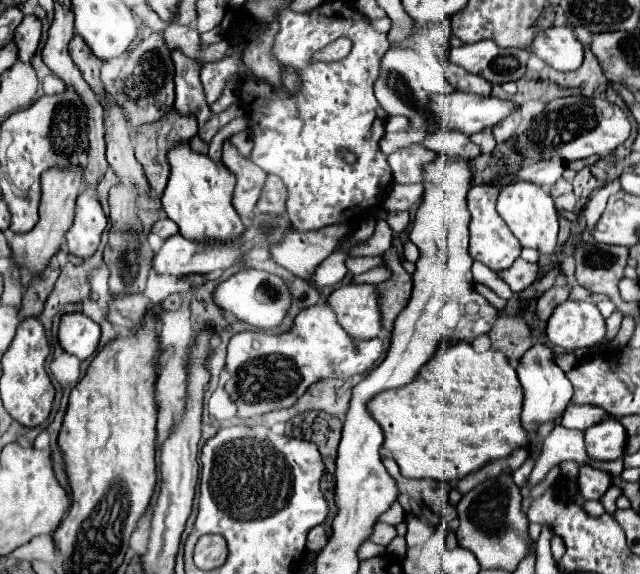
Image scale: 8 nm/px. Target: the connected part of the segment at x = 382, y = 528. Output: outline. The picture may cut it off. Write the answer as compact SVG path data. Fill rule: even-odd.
M379 522L379 524L375 526L375 530L373 530L371 540L373 540L375 544L387 546L387 544L389 544L389 542L391 542L395 536L397 536L397 532L395 532L395 528L393 528L393 526L387 526L387 524Z

